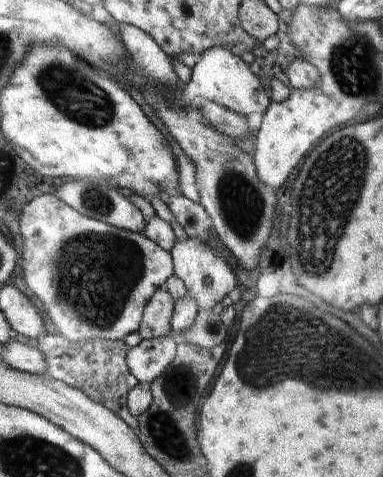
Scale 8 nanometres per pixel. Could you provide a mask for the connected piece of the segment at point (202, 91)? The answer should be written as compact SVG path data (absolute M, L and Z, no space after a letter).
M212 47L204 51L197 57L196 65L191 70L191 79L183 86L186 105L192 99L212 99L230 111L248 117L252 113L263 114L271 103L261 79L250 70L249 64L224 47Z

